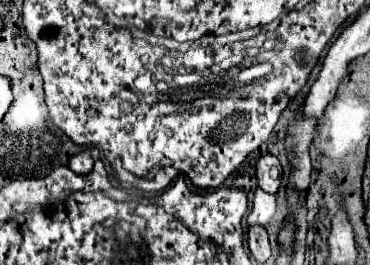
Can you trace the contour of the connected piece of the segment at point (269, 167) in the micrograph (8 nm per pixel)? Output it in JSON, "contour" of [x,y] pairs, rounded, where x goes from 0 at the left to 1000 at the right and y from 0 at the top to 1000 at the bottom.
{"contour":[[[711,585],[695,608],[695,691],[711,721],[749,736],[759,706],[759,623],[754,600],[738,585]]]}

